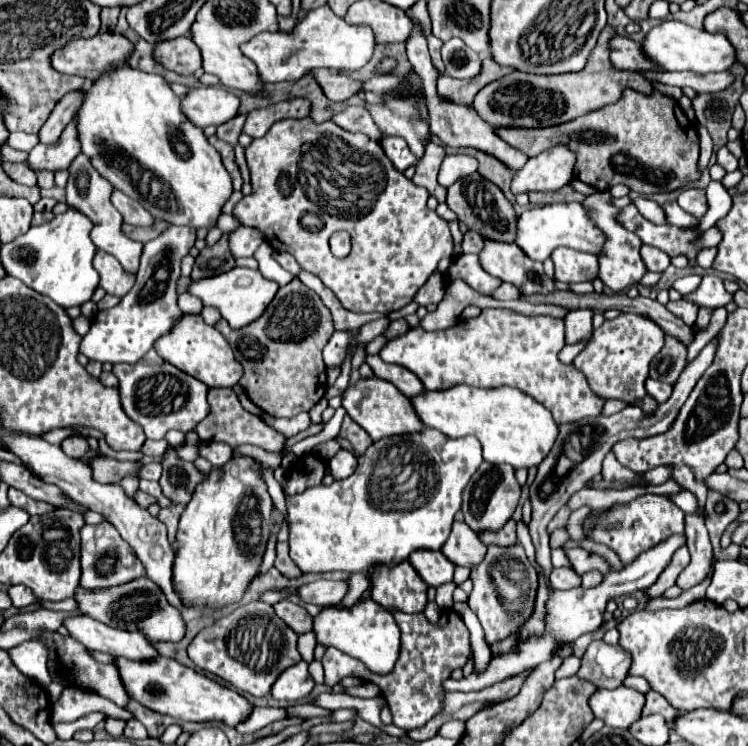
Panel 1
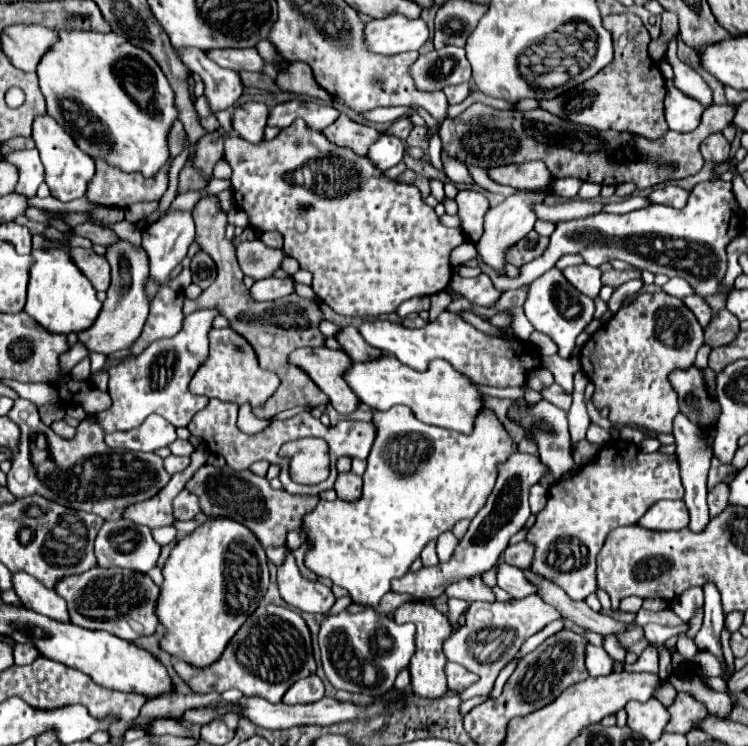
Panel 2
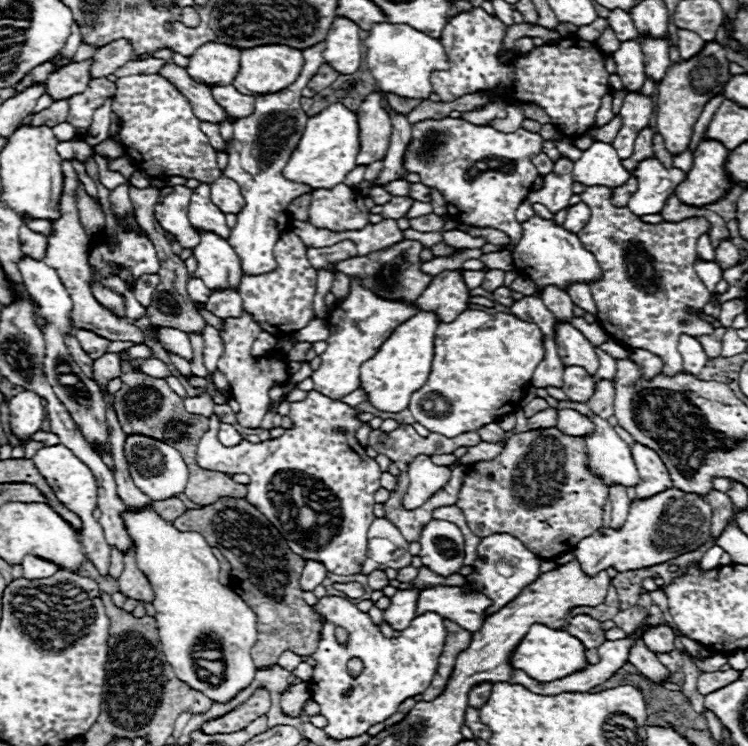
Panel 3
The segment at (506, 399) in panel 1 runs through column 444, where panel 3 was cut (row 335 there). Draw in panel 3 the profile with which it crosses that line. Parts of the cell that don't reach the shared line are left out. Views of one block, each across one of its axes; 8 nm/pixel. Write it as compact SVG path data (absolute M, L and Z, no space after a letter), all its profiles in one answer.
M418 312L410 320L402 322L390 338L380 346L374 358L366 360L362 368L362 388L368 392L368 400L382 412L400 412L408 406L412 392L416 392L430 376L434 358L434 332L438 328L438 316L434 312Z

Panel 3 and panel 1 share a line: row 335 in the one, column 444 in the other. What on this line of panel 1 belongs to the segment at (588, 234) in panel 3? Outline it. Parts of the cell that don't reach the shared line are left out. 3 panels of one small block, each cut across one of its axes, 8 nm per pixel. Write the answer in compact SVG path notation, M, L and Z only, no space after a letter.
M452 608L442 610L438 622L430 622L422 612L406 614L406 612L394 610L392 616L402 630L402 650L400 650L400 658L392 674L386 674L386 676L370 674L370 670L362 662L342 654L336 648L326 648L326 654L322 658L324 672L326 672L326 684L334 686L344 676L360 674L360 678L380 688L380 694L388 700L390 712L394 716L394 724L398 728L402 730L422 728L430 718L440 714L440 706L444 706L446 692L442 688L442 682L450 678L454 668L462 668L468 662L472 654L470 640L468 640L470 634L468 634L468 628L462 616L456 614Z

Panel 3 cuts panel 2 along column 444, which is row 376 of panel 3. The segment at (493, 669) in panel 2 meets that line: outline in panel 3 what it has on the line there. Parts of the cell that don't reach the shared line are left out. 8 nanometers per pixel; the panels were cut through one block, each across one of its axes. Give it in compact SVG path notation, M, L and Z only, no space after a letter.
M640 350L640 360L638 366L642 370L642 378L644 380L652 380L656 374L660 374L662 370L662 360L656 354L650 354L646 350Z

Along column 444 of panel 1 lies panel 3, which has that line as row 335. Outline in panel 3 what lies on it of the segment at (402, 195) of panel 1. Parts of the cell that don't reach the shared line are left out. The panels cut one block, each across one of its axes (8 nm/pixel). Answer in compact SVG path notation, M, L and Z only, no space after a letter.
M242 314L242 318L228 318L224 330L220 332L224 340L224 354L218 360L218 368L226 374L232 390L232 398L240 404L240 414L236 416L240 426L244 428L260 428L260 422L268 410L268 390L272 386L282 386L288 382L288 364L282 360L278 352L272 352L264 358L252 358L250 348L252 342L258 338L262 328L250 318L250 314Z

